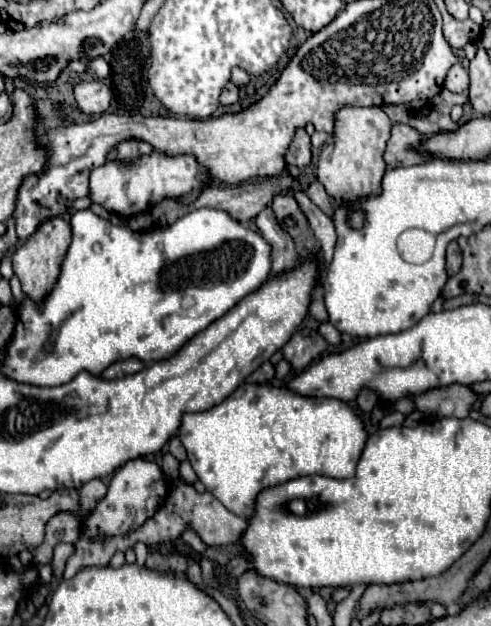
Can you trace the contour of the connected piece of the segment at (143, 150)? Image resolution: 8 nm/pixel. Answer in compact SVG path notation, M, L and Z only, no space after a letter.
M127 140L123 142L119 148L117 148L117 158L119 162L133 162L133 158L139 158L139 156L145 156L145 154L151 154L151 146L145 144L145 142L139 142L139 140Z

